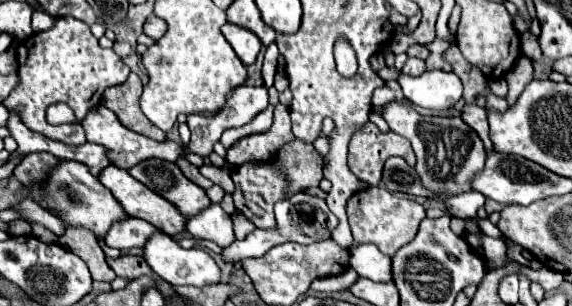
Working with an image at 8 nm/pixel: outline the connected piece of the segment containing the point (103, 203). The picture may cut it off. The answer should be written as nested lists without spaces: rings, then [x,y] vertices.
[[[59,160],[57,166],[49,170],[47,178],[33,182],[31,186],[23,186],[17,194],[21,198],[43,200],[47,204],[47,210],[61,218],[65,228],[79,226],[93,232],[97,238],[105,238],[115,222],[129,218],[113,194],[99,182],[99,178],[93,176],[87,166],[75,160]]]

